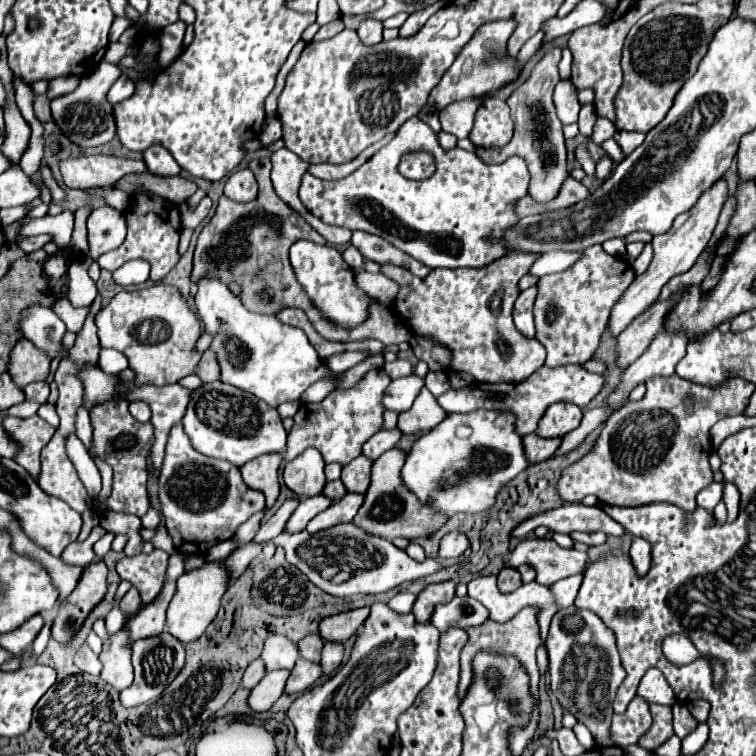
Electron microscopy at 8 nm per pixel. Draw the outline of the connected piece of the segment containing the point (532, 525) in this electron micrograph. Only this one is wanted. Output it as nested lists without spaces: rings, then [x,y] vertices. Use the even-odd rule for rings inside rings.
[[[570,503],[570,505],[562,505],[558,509],[534,515],[530,519],[526,519],[524,523],[520,523],[514,529],[514,537],[522,537],[530,531],[534,531],[538,525],[546,525],[552,531],[558,533],[570,533],[570,531],[602,531],[610,537],[622,539],[626,535],[624,527],[620,523],[616,523],[614,519],[610,519],[600,507],[586,507],[582,503]]]

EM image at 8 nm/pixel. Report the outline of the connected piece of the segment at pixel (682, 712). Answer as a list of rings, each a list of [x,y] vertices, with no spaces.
[[[676,703],[672,707],[672,711],[674,711],[674,731],[676,731],[678,737],[686,737],[698,725],[698,722],[690,715],[690,711],[682,705],[684,703]]]

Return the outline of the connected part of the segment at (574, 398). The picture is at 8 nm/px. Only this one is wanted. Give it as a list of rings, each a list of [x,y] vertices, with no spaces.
[[[542,365],[528,379],[524,379],[520,383],[474,381],[462,389],[450,389],[450,391],[442,393],[438,397],[438,403],[448,413],[472,413],[478,409],[508,411],[508,413],[516,415],[516,421],[514,421],[516,433],[524,437],[528,433],[534,433],[536,423],[538,423],[540,415],[544,415],[548,405],[568,401],[568,403],[576,403],[578,407],[584,407],[602,389],[602,383],[604,383],[604,379],[600,375],[586,371],[582,365],[558,365],[558,367]]]

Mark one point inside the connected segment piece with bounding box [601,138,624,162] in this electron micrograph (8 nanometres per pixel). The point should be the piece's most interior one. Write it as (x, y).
(610, 146)

